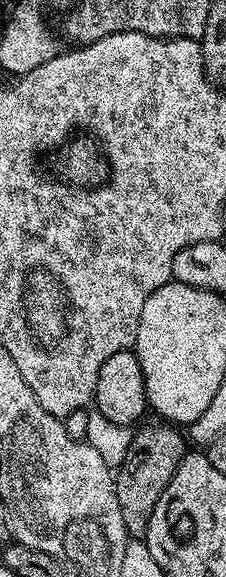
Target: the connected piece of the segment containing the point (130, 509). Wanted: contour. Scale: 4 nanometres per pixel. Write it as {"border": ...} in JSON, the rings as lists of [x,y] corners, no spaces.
{"border":[[[159,423],[159,426],[147,425],[143,429],[138,428],[132,436],[130,449],[126,453],[123,466],[118,468],[115,478],[115,492],[117,493],[118,505],[121,508],[122,521],[125,522],[126,531],[130,538],[144,538],[147,533],[149,518],[156,509],[157,501],[160,500],[161,493],[173,479],[173,474],[177,471],[177,466],[187,454],[185,441],[178,432],[178,428],[167,423]]]}

